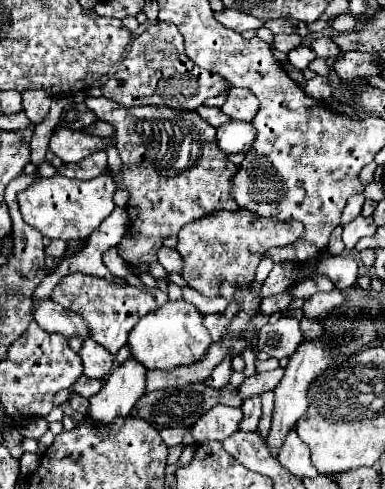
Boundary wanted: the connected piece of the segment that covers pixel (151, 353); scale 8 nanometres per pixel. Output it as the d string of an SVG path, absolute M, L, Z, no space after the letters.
M167 301L159 309L141 317L129 333L131 355L147 369L173 369L177 365L195 363L205 355L209 345L211 335L203 325L203 315L193 303L187 301Z

